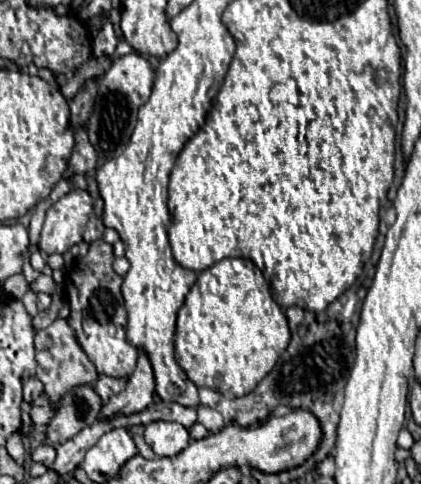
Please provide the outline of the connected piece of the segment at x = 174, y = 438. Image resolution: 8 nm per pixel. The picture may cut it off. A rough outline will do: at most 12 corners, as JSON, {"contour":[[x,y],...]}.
{"contour":[[152,421],[144,439],[158,457],[174,457],[190,443],[186,427]]}

